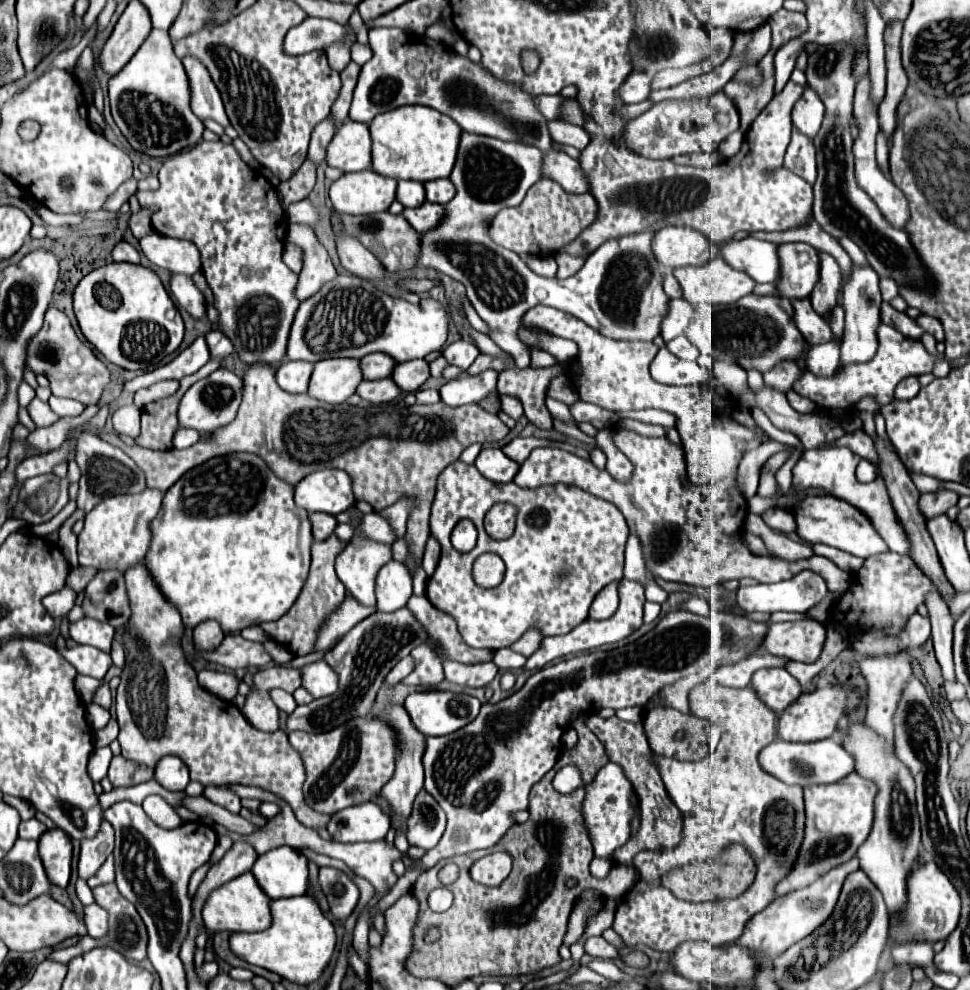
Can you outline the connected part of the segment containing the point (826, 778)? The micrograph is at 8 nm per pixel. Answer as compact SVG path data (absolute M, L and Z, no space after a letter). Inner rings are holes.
M776 738L760 752L758 760L768 774L776 776L786 784L798 784L802 788L812 784L832 784L854 772L854 756L832 738L824 738L818 742L786 742Z

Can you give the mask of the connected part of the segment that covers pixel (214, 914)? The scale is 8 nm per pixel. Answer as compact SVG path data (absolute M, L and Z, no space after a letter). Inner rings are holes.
M246 872L238 878L234 878L232 882L226 882L224 886L216 888L202 910L202 918L208 930L212 932L220 932L220 930L228 930L228 932L260 932L266 930L268 926L272 926L272 914L270 914L270 896L266 892L262 892L262 888L258 886L256 878L252 876L252 872Z

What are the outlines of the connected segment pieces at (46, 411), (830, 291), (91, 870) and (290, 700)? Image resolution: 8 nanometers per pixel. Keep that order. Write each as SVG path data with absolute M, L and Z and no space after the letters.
M34 398L30 404L28 404L28 414L30 418L34 420L34 424L40 428L40 426L50 426L58 420L58 416L50 410L50 406L38 398Z
M822 252L820 260L822 260L820 282L812 290L810 300L812 300L812 306L814 306L816 314L826 318L838 302L838 292L840 292L840 286L842 286L842 270L830 254Z
M104 820L100 832L94 838L82 840L80 862L78 862L78 876L82 880L88 880L92 874L96 874L102 868L102 864L106 862L106 858L108 858L108 854L112 850L114 850L114 830Z
M270 690L270 698L272 702L287 714L291 714L297 707L292 694L284 692L284 690Z

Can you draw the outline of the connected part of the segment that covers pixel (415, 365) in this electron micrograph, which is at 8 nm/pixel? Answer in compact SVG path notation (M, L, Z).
M410 360L394 366L392 380L404 392L416 392L430 378L430 364L426 360Z

